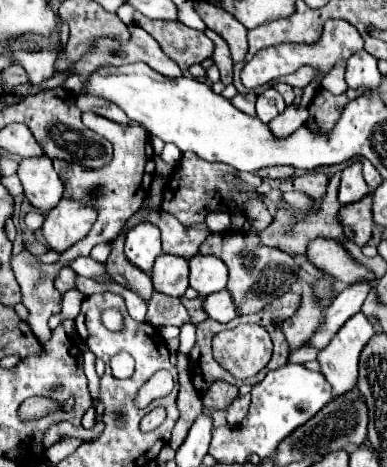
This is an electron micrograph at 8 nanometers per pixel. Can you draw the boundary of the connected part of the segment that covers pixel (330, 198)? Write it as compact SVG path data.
M336 173L330 183L328 183L328 191L322 199L322 205L318 211L314 213L308 213L304 215L302 219L298 219L298 215L294 215L292 209L284 209L284 207L278 207L276 209L276 217L272 221L272 225L268 229L260 231L260 239L264 241L264 245L268 247L276 247L284 253L290 253L290 255L304 255L306 253L306 245L308 245L308 237L316 237L316 233L320 233L322 237L340 237L340 243L346 245L348 253L352 253L352 257L356 257L356 261L362 263L364 255L360 251L358 245L352 245L352 241L348 241L340 229L340 223L338 223L338 209L340 209L340 203L336 201L336 189L340 185L340 173Z

